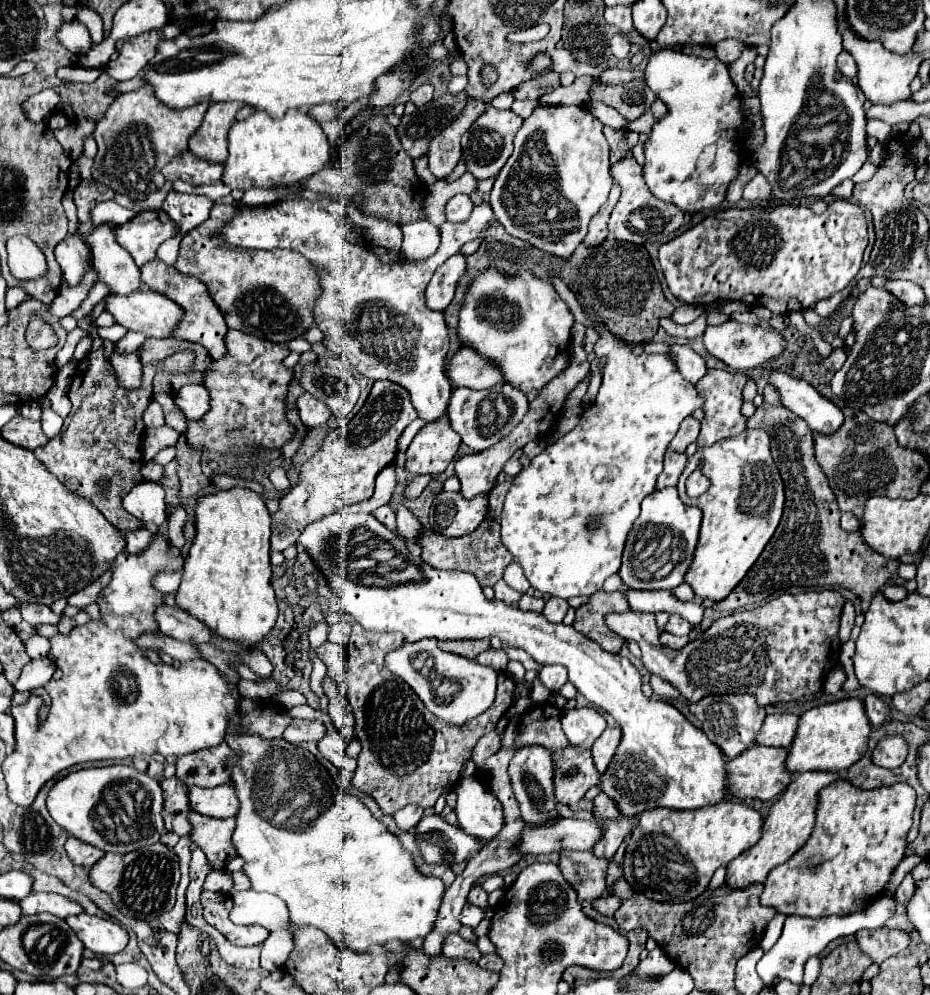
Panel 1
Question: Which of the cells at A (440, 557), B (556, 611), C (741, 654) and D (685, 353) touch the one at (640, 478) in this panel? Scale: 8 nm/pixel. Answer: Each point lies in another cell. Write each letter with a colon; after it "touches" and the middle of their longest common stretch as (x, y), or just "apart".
A: touches (500, 522)
B: touches (559, 597)
C: apart
D: touches (678, 370)

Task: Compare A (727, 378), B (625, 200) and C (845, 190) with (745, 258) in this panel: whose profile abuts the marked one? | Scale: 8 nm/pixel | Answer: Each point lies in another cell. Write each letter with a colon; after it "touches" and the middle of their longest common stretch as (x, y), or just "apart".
A: apart
B: touches (669, 239)
C: touches (844, 198)

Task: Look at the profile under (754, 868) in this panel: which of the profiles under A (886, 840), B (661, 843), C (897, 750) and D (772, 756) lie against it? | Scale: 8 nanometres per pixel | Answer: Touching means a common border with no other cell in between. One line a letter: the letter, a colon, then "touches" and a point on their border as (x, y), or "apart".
A: touches (811, 831)
B: touches (751, 845)
C: apart
D: touches (786, 788)

